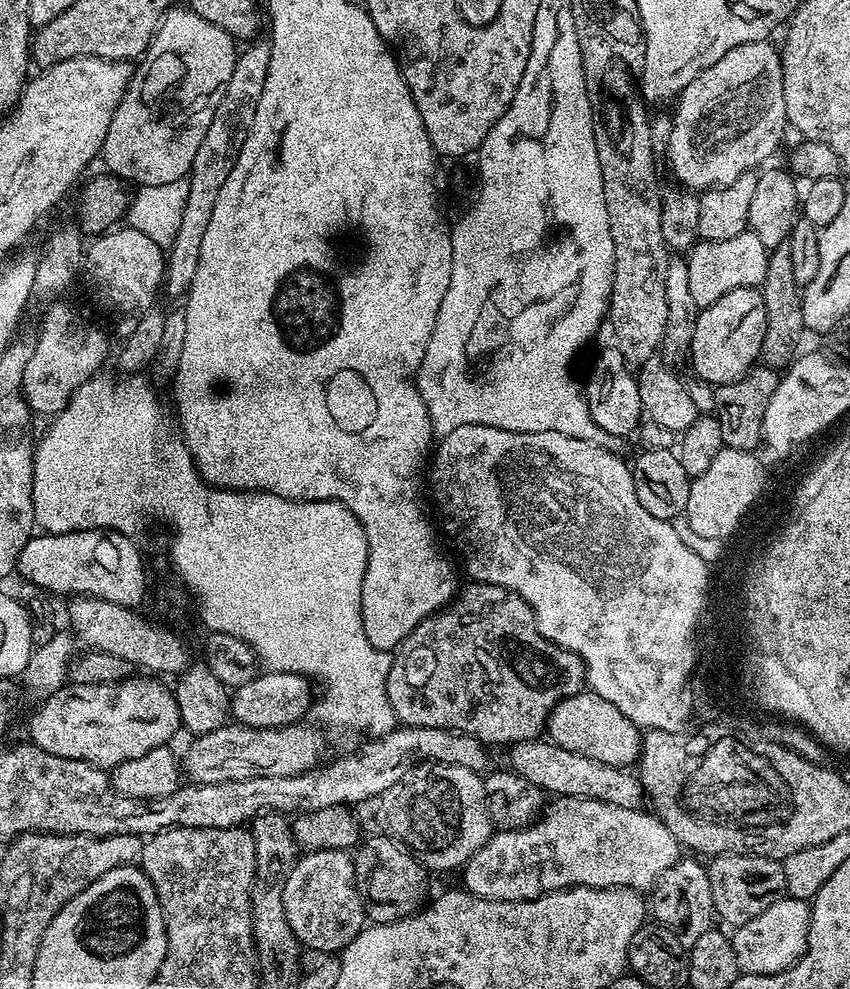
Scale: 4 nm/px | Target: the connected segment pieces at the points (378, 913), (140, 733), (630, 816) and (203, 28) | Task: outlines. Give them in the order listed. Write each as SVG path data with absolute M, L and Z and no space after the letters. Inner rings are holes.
M387 834L361 839L354 849L352 861L358 894L364 903L365 917L373 924L389 924L405 920L420 911L424 900L426 869L403 844Z
M133 674L112 684L69 683L67 687L59 688L44 700L39 705L40 709L29 718L27 739L46 750L46 754L58 754L58 758L90 762L95 768L105 770L111 770L122 762L130 762L130 758L142 758L142 754L150 754L150 750L165 747L169 743L168 739L182 728L173 689L163 682L165 683L163 679L153 678L148 674Z
M556 796L552 801L543 809L542 818L528 825L520 856L512 860L520 868L500 864L504 876L492 876L484 884L484 888L504 884L504 892L488 892L488 900L533 900L548 892L574 887L651 889L665 872L677 867L682 845L655 814L622 809L588 797ZM516 888L524 888L524 892L516 892Z
M183 6L173 8L161 21L159 30L156 31L150 46L144 51L143 57L139 61L139 64L141 63L140 69L138 67L135 69L132 83L128 85L118 110L114 110L114 118L110 118L110 130L106 130L106 142L102 149L102 161L104 160L105 166L108 167L105 169L111 175L118 176L125 182L133 180L136 186L166 186L166 182L178 182L189 175L194 156L198 153L199 147L202 146L203 139L210 129L210 124L214 121L215 111L218 110L219 104L223 101L231 75L234 74L238 57L237 41L233 40L230 34L226 34L226 30L214 26L214 22L206 22L206 18L202 18L197 12L191 11L187 7L184 8Z

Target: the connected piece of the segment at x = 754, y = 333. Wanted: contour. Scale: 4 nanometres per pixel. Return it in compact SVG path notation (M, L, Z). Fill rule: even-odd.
M759 287L730 290L730 294L722 294L718 302L699 309L692 322L690 349L690 365L697 378L711 386L741 380L761 359L767 326L764 293Z

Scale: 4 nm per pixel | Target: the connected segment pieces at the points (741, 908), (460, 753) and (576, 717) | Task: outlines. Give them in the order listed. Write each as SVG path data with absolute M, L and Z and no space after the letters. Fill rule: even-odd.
M725 852L722 856L711 857L707 861L706 871L710 878L715 915L719 919L721 916L731 926L744 924L785 895L786 874L779 860L761 856L735 856Z
M408 725L398 726L382 737L377 737L366 748L356 754L342 758L324 768L313 768L307 772L298 773L294 776L259 776L236 781L236 821L240 826L249 823L255 816L265 812L281 814L295 814L298 812L309 812L318 810L325 806L338 804L355 804L366 800L377 799L382 793L390 789L394 783L402 778L405 768L413 767L419 762L431 762L450 765L462 765L471 772L478 773L484 777L493 771L495 764L487 745L473 736L464 732L442 730L438 727L410 727Z
M591 690L574 694L553 706L552 713L548 715L546 736L553 744L565 750L618 768L635 765L640 759L641 729L627 720L622 710L618 710L610 702L606 702L606 698Z

